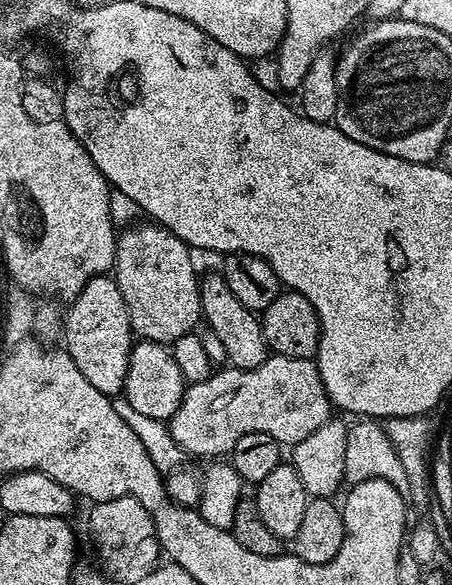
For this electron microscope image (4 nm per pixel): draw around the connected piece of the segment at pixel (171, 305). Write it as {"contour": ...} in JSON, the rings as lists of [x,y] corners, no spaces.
{"contour":[[[152,221],[143,223],[118,234],[117,256],[111,271],[123,301],[127,301],[134,336],[150,343],[171,345],[179,337],[194,334],[202,322],[199,274],[193,268],[189,244]]]}

